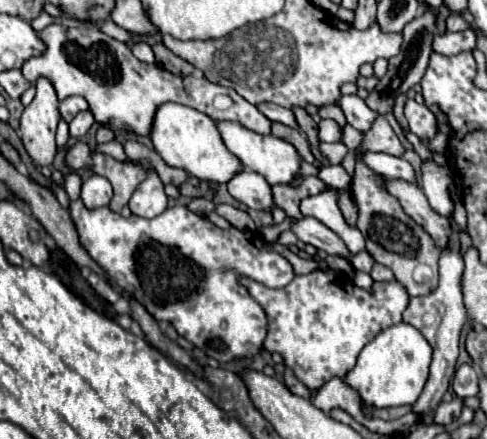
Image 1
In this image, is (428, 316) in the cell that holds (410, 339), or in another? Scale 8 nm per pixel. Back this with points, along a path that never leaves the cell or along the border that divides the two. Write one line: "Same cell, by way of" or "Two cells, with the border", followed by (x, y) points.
Two cells, with the border (402, 321), (417, 328), (433, 349), (428, 380), (425, 382), (419, 399), (413, 405)

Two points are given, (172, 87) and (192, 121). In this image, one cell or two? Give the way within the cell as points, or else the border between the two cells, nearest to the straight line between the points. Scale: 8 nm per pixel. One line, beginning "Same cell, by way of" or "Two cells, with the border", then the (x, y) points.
Two cells, with the border (149, 137), (155, 112), (165, 102), (176, 102), (190, 106), (199, 112), (203, 112), (203, 114), (206, 114), (215, 121)

